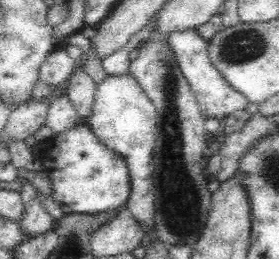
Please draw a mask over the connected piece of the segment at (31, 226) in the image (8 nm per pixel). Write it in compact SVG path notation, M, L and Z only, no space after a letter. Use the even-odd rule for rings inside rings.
M20 180L22 182L22 188L19 192L22 203L24 204L23 216L18 221L20 231L27 237L36 237L36 235L42 235L44 232L54 229L56 220L50 216L50 214L45 210L45 207L41 204L41 201L37 198L38 190L32 186L28 180Z

